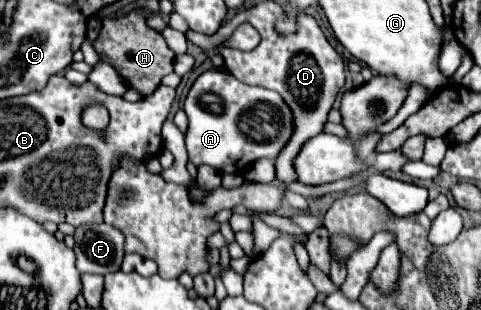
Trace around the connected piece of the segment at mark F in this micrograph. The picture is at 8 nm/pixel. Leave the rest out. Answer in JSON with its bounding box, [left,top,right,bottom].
[74,223,124,275]

